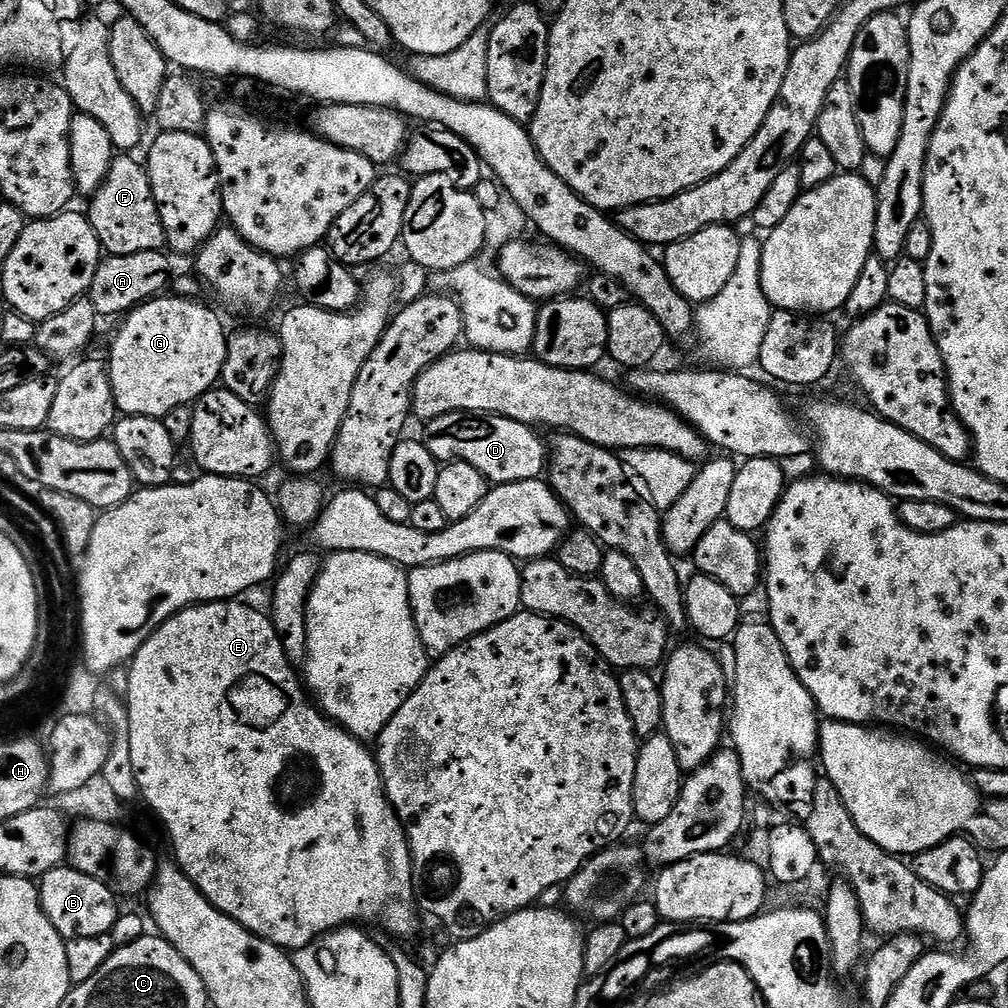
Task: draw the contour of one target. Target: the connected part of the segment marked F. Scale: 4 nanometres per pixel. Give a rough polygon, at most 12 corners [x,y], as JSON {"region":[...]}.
{"region":[[117,155],[87,201],[110,256],[165,247],[147,167]]}

